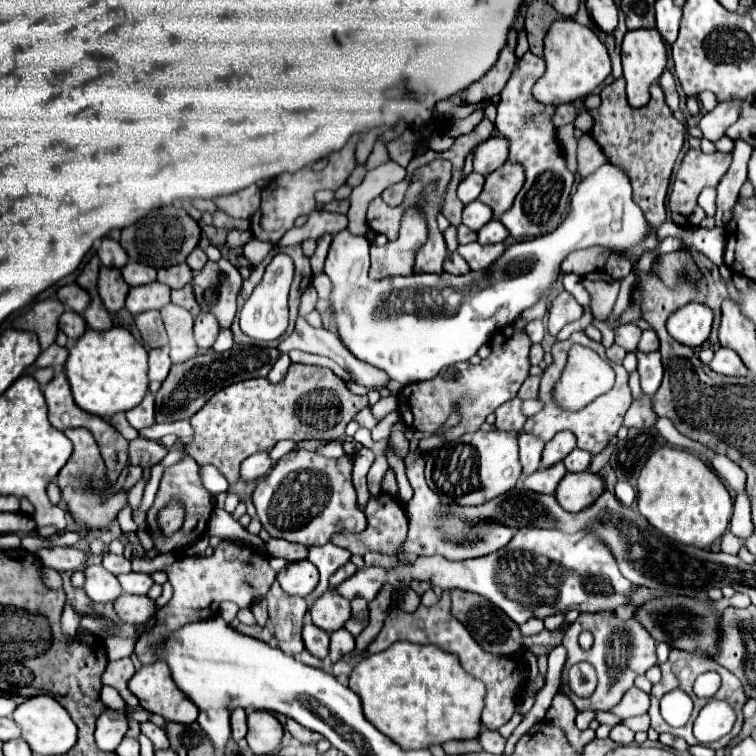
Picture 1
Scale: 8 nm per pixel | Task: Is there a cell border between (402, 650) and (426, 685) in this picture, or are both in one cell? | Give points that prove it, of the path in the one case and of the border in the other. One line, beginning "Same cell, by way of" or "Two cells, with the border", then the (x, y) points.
Same cell, by way of (414, 652)

